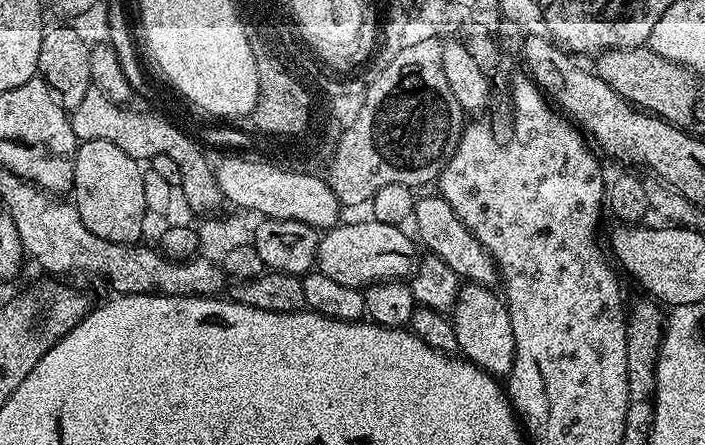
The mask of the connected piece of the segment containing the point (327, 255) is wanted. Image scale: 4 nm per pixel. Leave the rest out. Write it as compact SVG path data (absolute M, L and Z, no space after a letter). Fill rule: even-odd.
M375 218L360 220L357 224L344 223L337 223L320 237L316 264L326 278L334 278L334 282L342 282L342 286L363 289L369 284L403 281L416 271L418 244L403 232L401 225L386 225Z

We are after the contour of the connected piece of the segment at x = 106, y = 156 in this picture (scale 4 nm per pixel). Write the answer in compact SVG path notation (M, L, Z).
M81 140L76 149L74 182L72 183L74 203L86 230L106 242L132 246L144 232L144 216L149 215L146 206L146 186L141 161L126 150L118 150L114 142Z

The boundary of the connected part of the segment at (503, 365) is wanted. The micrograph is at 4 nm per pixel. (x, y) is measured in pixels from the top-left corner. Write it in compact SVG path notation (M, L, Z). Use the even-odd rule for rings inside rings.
M461 283L460 293L456 295L456 304L452 307L450 319L454 326L454 334L458 334L459 355L471 364L476 364L482 371L493 378L507 377L512 371L512 363L516 357L514 330L510 322L508 306L499 295L492 293L493 289L486 284Z

